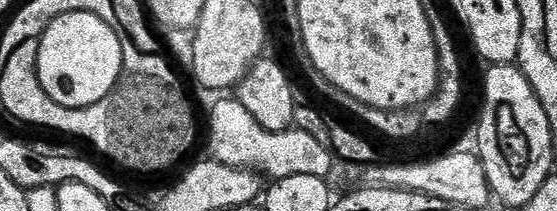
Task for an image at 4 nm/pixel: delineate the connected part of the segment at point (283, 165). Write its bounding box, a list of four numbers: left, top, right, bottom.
[210,96,334,180]

